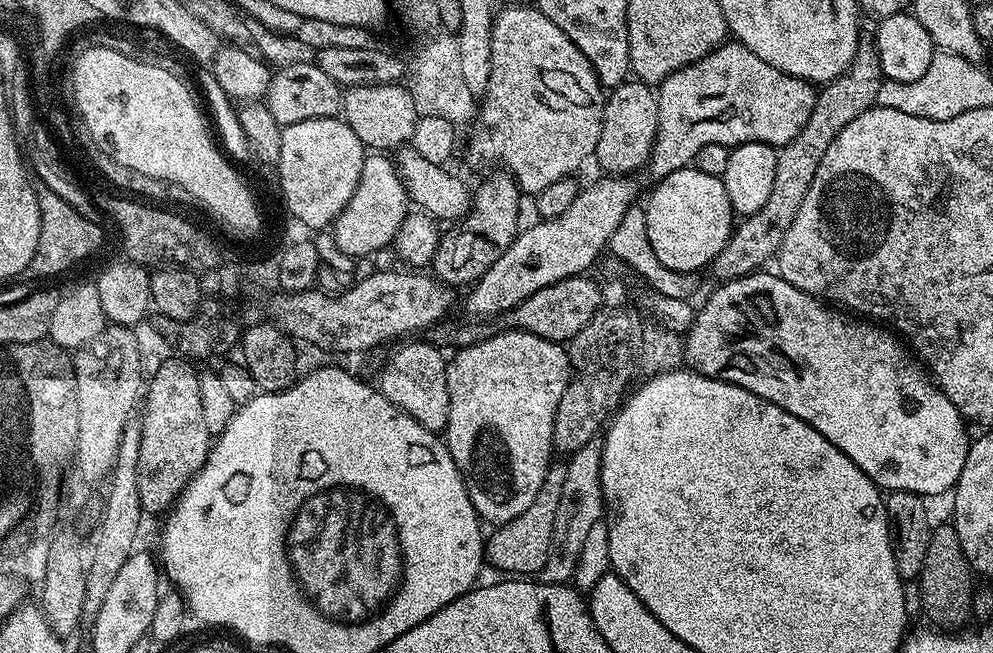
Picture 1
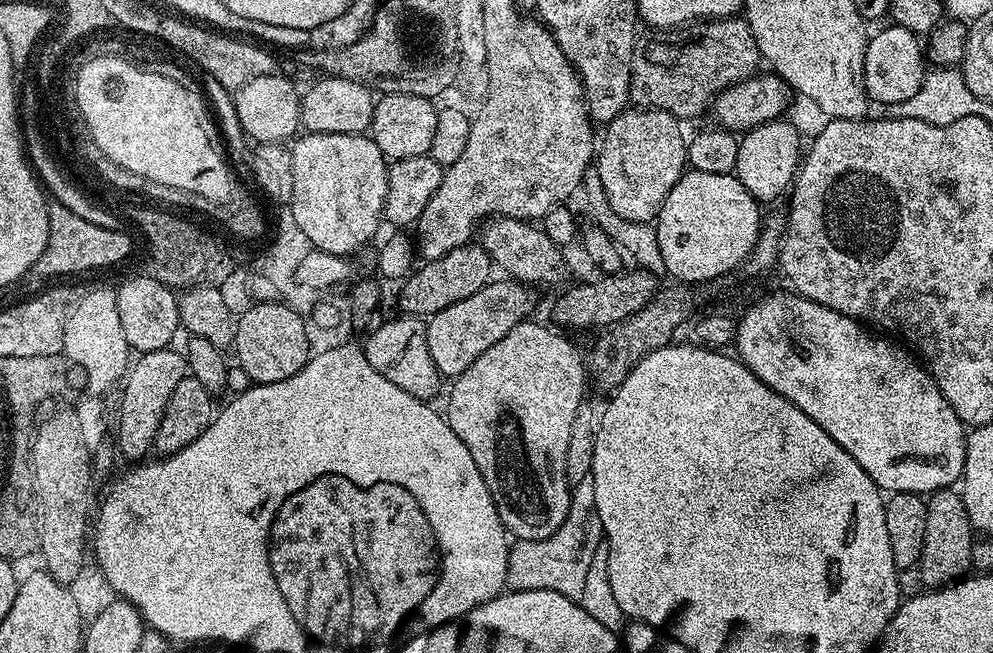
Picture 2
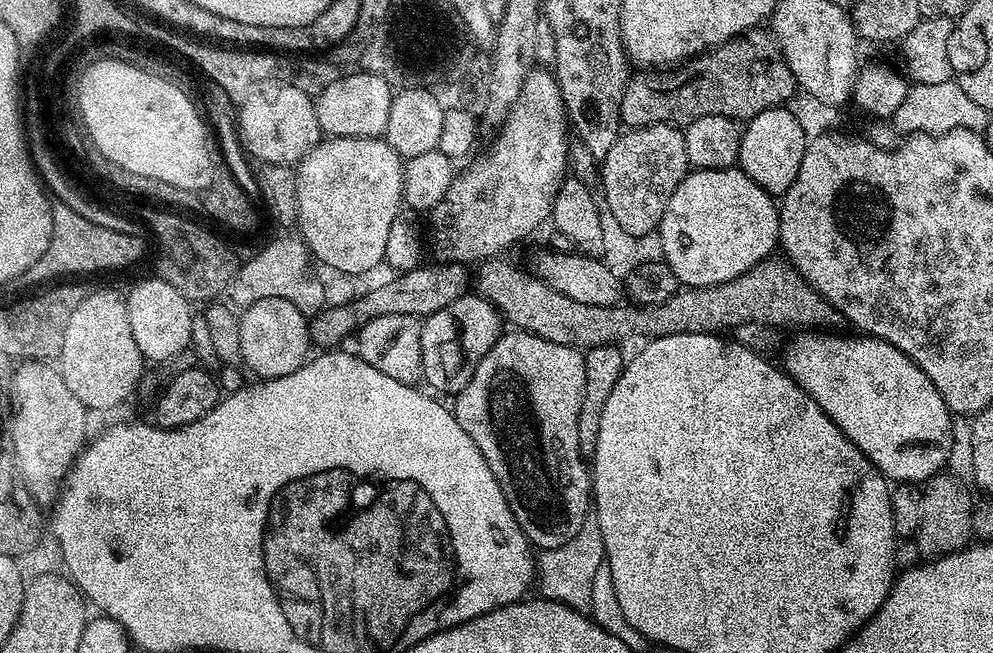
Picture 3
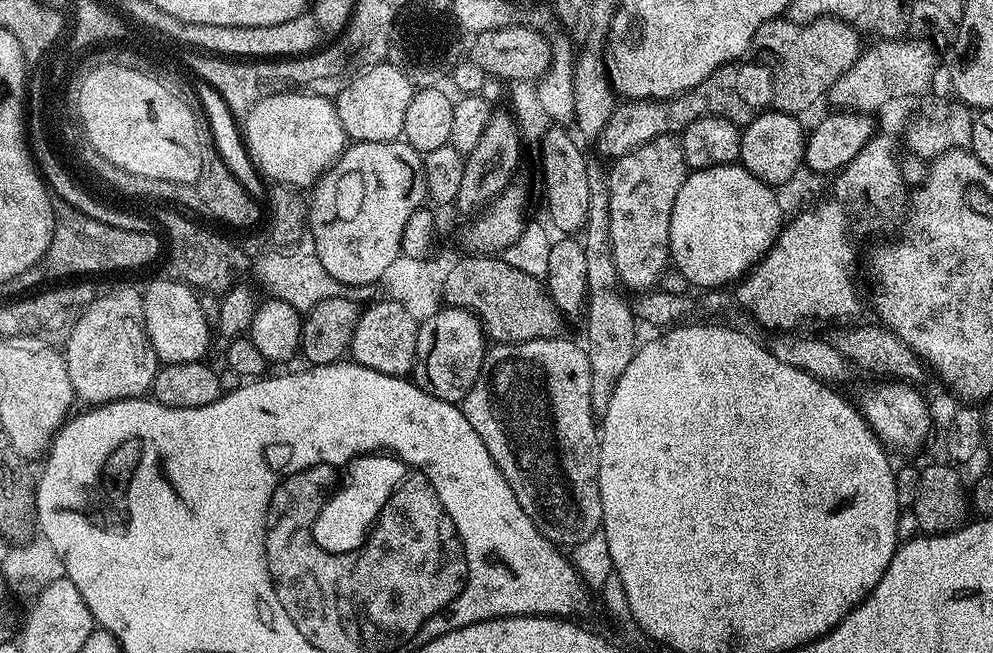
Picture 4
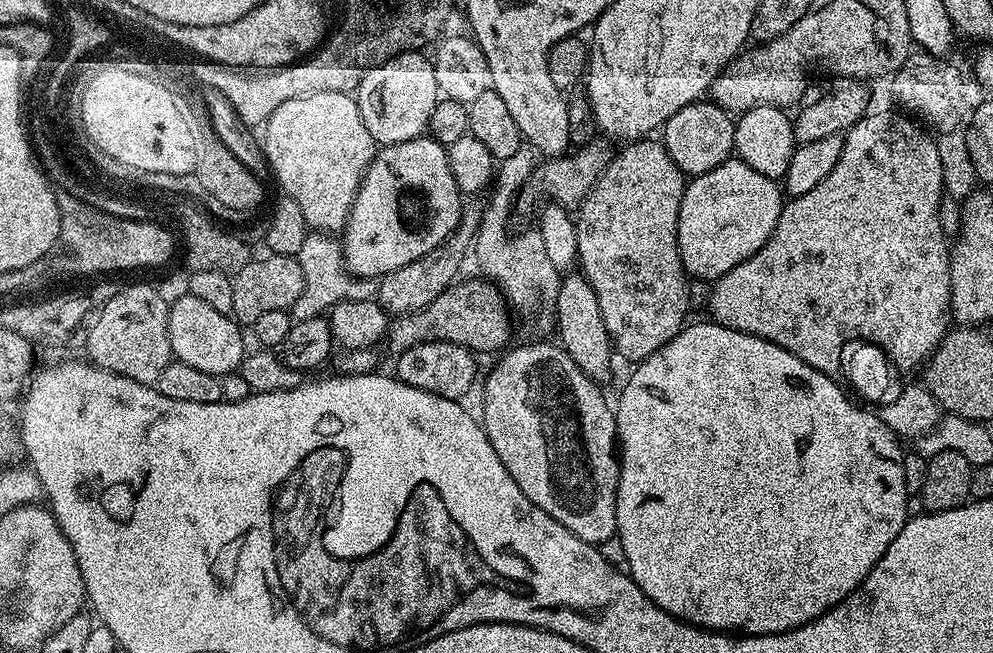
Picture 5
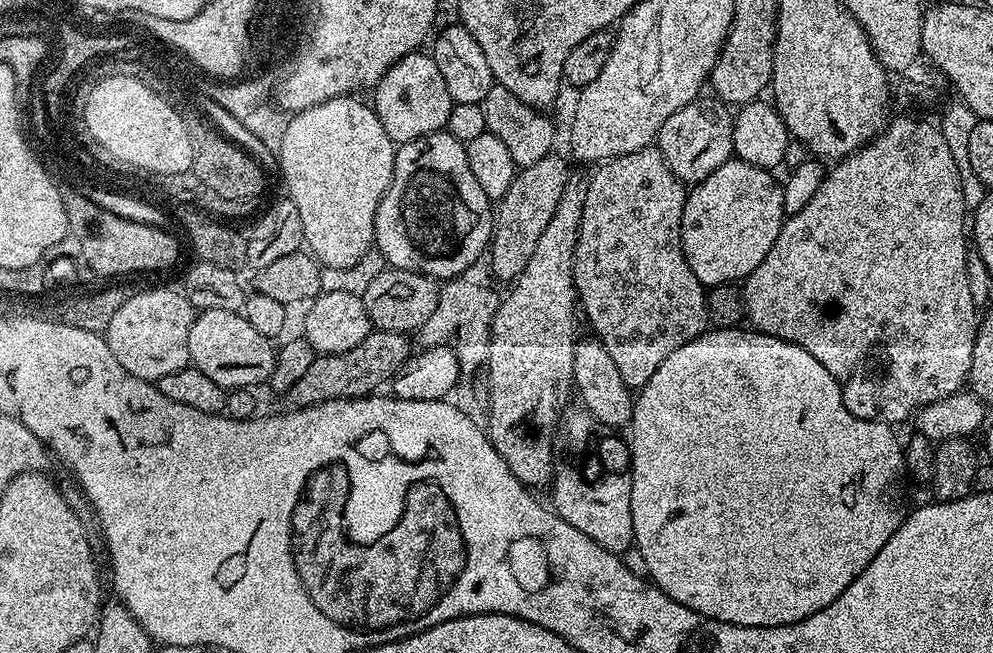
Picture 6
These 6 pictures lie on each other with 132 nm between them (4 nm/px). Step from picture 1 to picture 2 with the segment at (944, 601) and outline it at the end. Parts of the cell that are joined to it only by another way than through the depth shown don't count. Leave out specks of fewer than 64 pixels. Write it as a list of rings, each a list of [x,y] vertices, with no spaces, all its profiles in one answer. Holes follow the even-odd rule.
[[[956,490],[933,492],[926,500],[926,538],[922,538],[922,554],[918,567],[928,590],[955,585],[969,575],[974,529],[966,514],[963,495]]]

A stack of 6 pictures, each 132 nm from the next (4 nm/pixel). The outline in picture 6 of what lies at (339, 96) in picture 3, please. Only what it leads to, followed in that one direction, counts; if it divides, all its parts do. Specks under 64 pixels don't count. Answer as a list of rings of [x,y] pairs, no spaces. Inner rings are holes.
[[[420,50],[412,52],[390,66],[371,93],[370,104],[376,109],[378,122],[382,122],[382,130],[386,130],[392,143],[397,146],[409,144],[448,127],[453,106],[450,90],[446,90],[446,82],[431,55],[424,53],[423,56],[422,53]]]

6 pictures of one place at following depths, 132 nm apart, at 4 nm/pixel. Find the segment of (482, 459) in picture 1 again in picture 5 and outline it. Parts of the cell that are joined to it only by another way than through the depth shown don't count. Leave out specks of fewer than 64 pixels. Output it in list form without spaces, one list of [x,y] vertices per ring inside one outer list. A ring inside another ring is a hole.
[[[559,343],[512,346],[500,358],[484,380],[482,427],[490,438],[490,446],[502,458],[502,466],[506,466],[510,478],[518,482],[518,490],[534,506],[546,510],[554,522],[566,526],[570,534],[586,543],[605,544],[616,536],[616,495],[620,481],[620,462],[614,451],[618,437],[613,405],[608,405],[607,398],[600,393],[601,385],[588,377]]]

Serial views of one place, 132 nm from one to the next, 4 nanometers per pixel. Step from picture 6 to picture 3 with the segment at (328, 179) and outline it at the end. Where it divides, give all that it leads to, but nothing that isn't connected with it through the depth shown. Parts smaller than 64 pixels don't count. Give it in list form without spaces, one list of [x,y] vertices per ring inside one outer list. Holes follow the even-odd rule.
[[[272,82],[249,93],[244,103],[238,108],[238,131],[245,153],[260,164],[299,165],[300,161],[304,159],[304,155],[322,139],[313,97],[307,96],[292,82]]]

